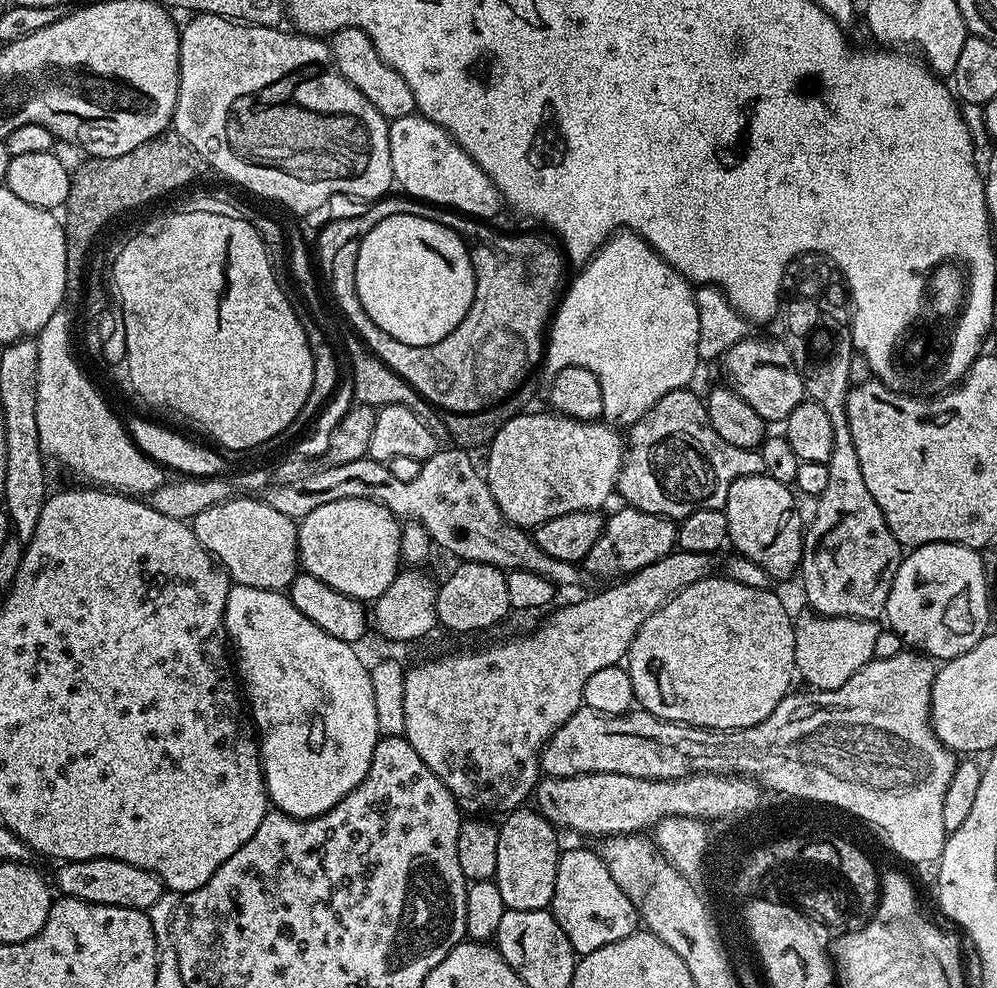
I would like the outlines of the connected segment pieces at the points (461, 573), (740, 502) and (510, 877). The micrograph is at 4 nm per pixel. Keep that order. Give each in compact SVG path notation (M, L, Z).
M486 562L457 563L457 568L436 589L436 619L439 627L452 632L480 632L492 628L504 615L513 611L510 594L506 591L506 572Z
M765 475L737 478L730 486L730 494L726 494L722 510L726 514L731 547L736 547L739 555L750 558L750 562L758 562L773 581L795 577L804 557L806 524L803 519L800 521L795 499L789 485Z
M521 806L507 813L499 821L497 870L494 877L498 891L502 893L505 909L547 909L554 898L554 878L558 874L558 862L562 843L556 835L556 825L531 807Z

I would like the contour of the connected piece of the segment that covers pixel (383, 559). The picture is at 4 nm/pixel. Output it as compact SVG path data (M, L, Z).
M342 498L338 502L326 502L318 510L310 510L303 520L299 521L298 550L303 571L314 574L326 586L334 586L342 594L355 600L375 602L377 598L394 582L396 573L401 571L400 530L402 524L398 517L386 506L373 500L362 498Z

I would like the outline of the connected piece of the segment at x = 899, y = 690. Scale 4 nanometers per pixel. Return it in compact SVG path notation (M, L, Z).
M903 650L896 652L893 656L873 658L868 664L860 669L844 685L837 689L826 689L824 691L805 690L806 692L793 691L785 696L778 706L774 706L774 714L762 722L758 722L749 728L735 728L732 732L719 732L716 728L695 728L689 724L675 724L669 720L658 718L654 714L643 710L629 710L622 716L606 716L602 712L596 712L593 708L581 706L573 716L566 718L562 726L540 751L540 770L545 777L559 778L561 776L576 776L590 774L591 772L601 772L602 774L629 775L631 778L654 779L654 780L676 780L684 779L687 776L702 775L704 773L729 773L751 777L753 780L775 786L783 793L800 793L802 796L816 797L819 800L829 800L835 804L850 808L853 812L860 813L860 816L867 817L868 820L876 821L888 831L892 840L891 851L898 854L904 860L909 860L909 865L916 865L918 862L940 859L944 849L944 841L948 839L949 833L946 826L942 826L942 804L946 799L946 792L950 787L950 780L954 778L954 772L958 765L957 753L951 752L936 736L936 731L932 728L932 687L934 678L938 671L937 661L930 656L925 656L915 650Z

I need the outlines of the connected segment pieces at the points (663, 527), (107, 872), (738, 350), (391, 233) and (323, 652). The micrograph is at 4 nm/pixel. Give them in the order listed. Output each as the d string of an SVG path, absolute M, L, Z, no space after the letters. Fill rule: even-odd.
M620 506L611 517L605 519L600 536L590 546L590 550L582 561L582 567L589 577L596 576L600 582L612 582L617 578L627 578L642 566L650 566L650 562L658 562L666 558L677 547L676 530L678 524L667 516L646 514L637 508Z
M102 858L101 860L70 860L59 865L56 872L55 887L60 887L61 897L74 896L91 904L105 904L119 908L138 908L146 910L158 902L164 891L164 883L153 872L145 868L130 866L130 862Z
M753 335L730 346L722 357L727 387L738 393L766 422L783 422L806 399L804 374L798 370L783 339L763 340Z
M395 214L394 217L385 218L374 226L366 236L359 239L358 243L360 246L358 266L356 267L358 298L362 298L362 306L366 310L366 314L370 314L374 326L382 326L382 330L386 330L386 334L390 334L390 338L398 338L398 342L406 342L406 346L430 346L434 342L442 342L442 338L446 338L446 334L450 334L450 330L454 330L454 326L458 326L458 322L462 322L462 318L466 318L474 300L476 275L469 245L464 237L459 236L452 228L447 228L442 222L434 222L432 218Z
M232 584L226 598L224 628L234 649L251 723L262 734L258 740L260 765L271 807L299 820L326 814L368 777L376 744L382 738L369 665L364 665L353 645L326 634L322 626L314 626L283 591Z

